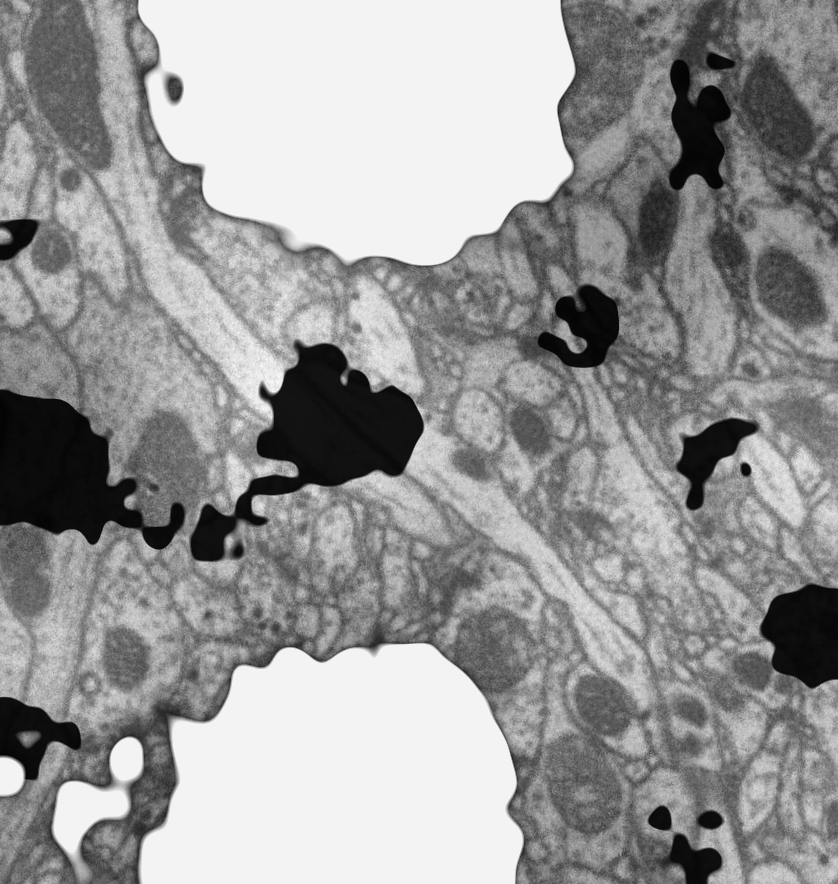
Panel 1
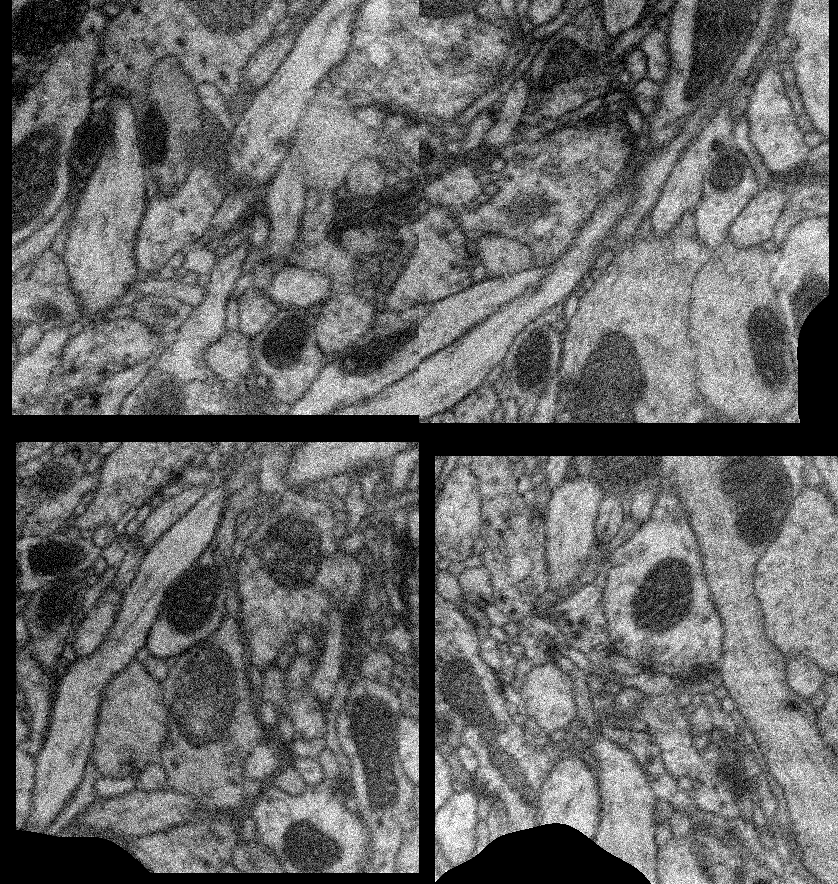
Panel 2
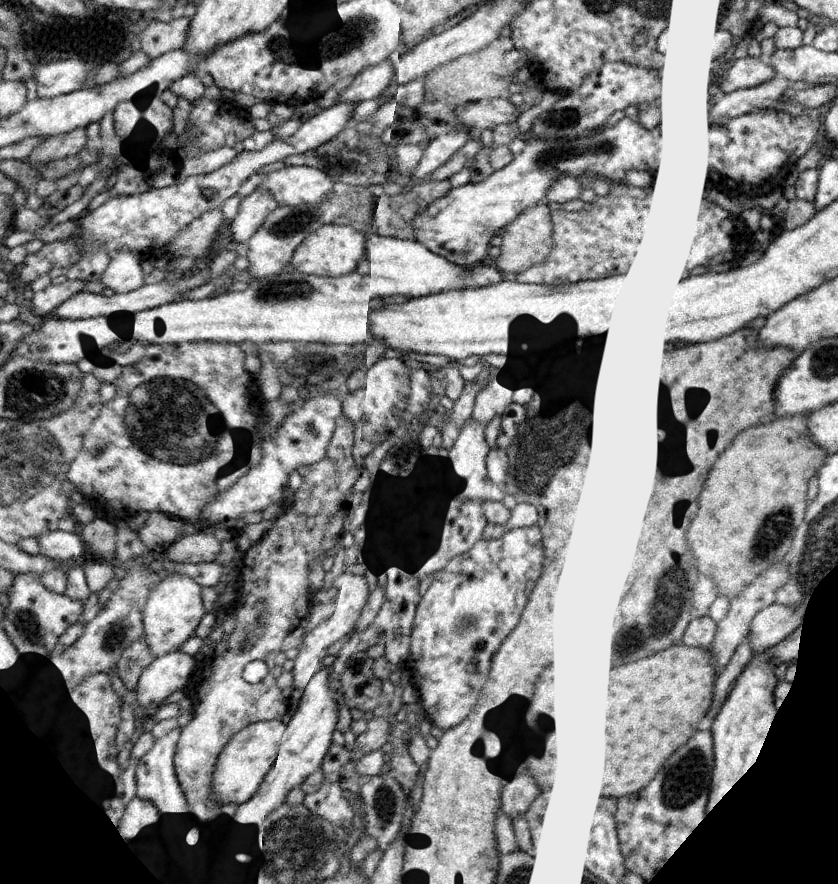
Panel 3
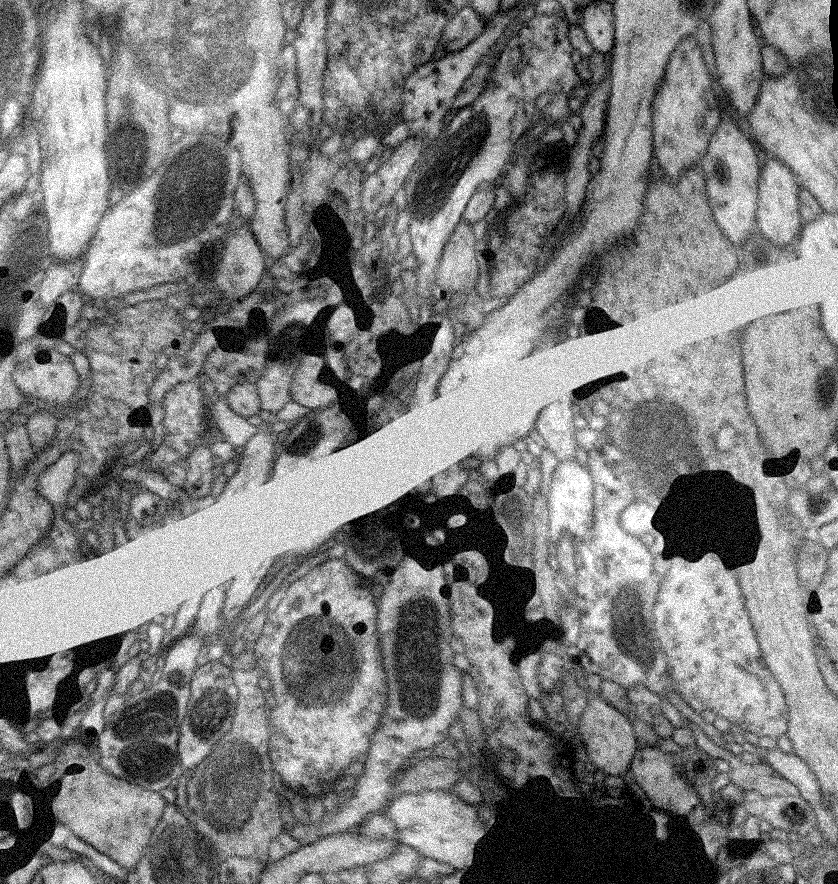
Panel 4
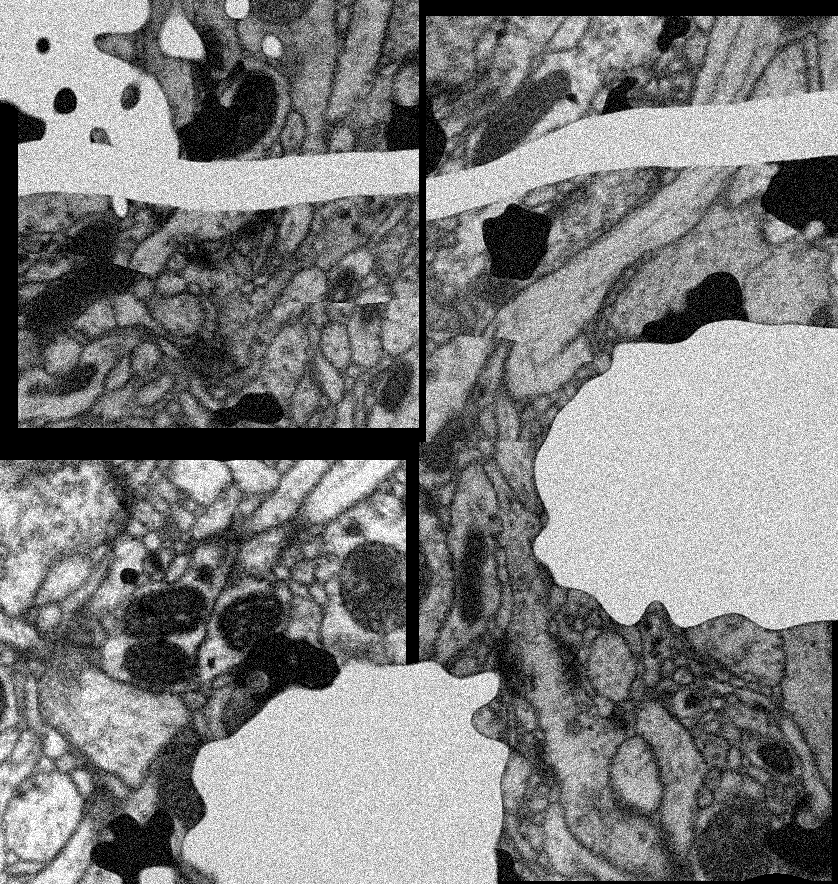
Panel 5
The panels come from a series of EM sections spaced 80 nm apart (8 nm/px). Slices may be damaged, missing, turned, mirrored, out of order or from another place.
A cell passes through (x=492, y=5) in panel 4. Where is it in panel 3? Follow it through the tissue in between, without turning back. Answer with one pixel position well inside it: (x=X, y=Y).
(x=811, y=66)

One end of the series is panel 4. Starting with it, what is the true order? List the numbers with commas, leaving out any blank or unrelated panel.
4, 5, 3, 1, 2

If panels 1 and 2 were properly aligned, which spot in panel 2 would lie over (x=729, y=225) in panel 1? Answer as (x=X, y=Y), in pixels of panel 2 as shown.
(x=83, y=124)

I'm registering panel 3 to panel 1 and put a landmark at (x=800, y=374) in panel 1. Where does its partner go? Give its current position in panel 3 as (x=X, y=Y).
(x=120, y=15)

